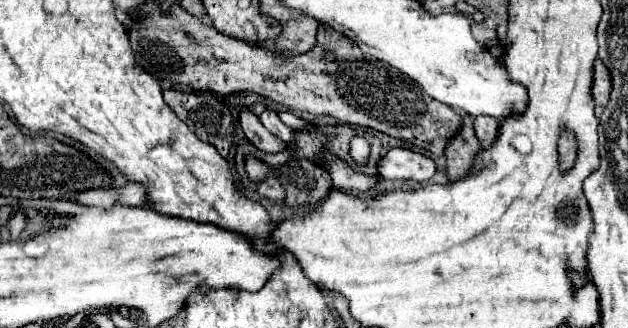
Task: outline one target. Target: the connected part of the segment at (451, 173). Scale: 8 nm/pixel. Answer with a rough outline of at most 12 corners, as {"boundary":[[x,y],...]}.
{"boundary":[[470,116],[446,148],[450,182],[472,170],[480,152]]}

